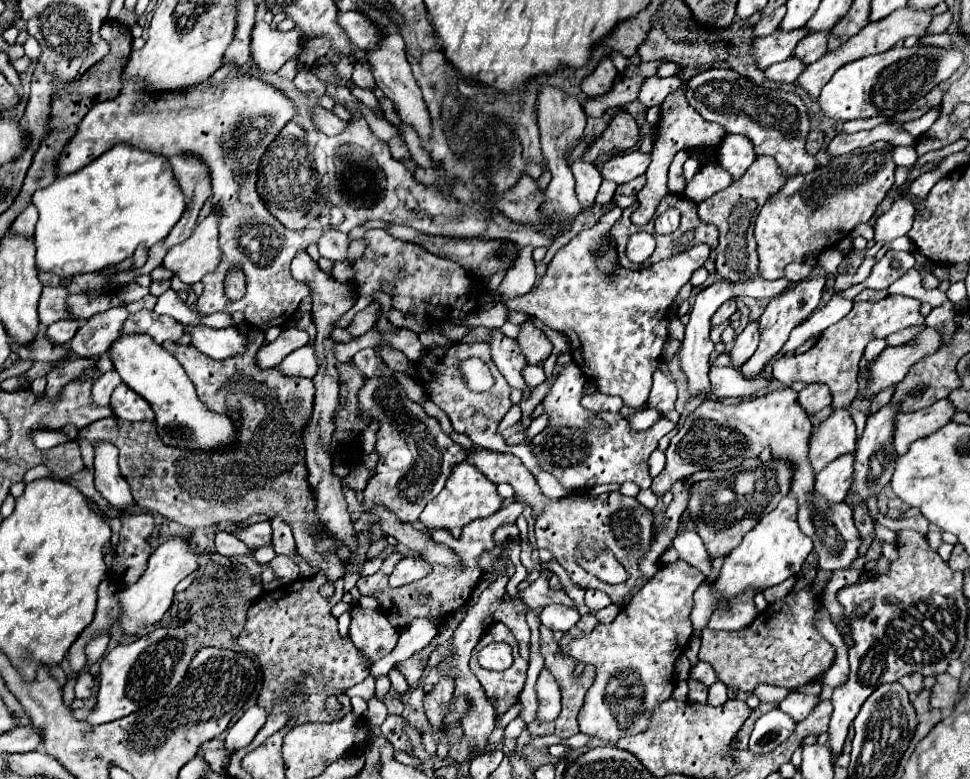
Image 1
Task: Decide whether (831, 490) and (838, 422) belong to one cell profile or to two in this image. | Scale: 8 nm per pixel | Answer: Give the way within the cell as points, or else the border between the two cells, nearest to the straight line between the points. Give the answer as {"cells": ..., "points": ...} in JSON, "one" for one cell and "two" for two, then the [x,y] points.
{"cells":"two","points":[[816,474],[819,474],[823,469],[826,469],[827,465],[830,465],[833,461],[838,460],[839,457],[842,457],[846,454],[854,454]]}

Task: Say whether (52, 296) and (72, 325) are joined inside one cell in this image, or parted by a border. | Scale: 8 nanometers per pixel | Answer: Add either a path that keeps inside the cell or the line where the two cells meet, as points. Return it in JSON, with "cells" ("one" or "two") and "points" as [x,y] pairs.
{"cells":"two","points":[[44,329],[49,328],[49,325],[52,325],[53,323],[60,321],[61,319],[70,318]]}

